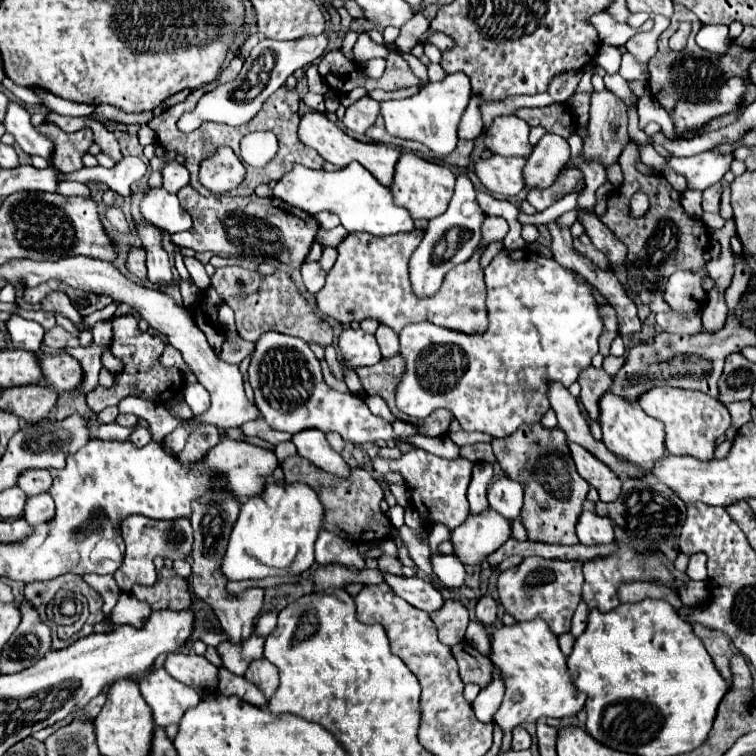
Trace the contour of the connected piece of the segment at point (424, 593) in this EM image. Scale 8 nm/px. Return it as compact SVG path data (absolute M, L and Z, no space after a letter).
M382 573L384 583L388 583L388 587L402 597L404 601L408 601L412 607L422 609L426 613L434 613L442 607L444 599L438 593L438 589L432 587L432 583L420 579L420 577L396 577L392 573Z

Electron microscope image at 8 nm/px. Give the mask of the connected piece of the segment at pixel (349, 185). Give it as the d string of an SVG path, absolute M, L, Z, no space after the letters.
M350 163L338 171L312 171L308 167L296 165L284 175L282 181L276 183L274 197L288 203L290 207L306 211L308 215L316 215L320 211L336 213L348 233L366 231L372 235L396 235L410 233L414 229L412 217L404 207L394 203L390 189L380 185L360 163Z

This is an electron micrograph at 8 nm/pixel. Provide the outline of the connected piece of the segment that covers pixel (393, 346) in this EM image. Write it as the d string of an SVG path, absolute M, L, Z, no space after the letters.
M380 325L378 327L376 339L378 339L378 345L382 349L382 357L384 359L390 359L392 355L398 353L398 335L388 325Z

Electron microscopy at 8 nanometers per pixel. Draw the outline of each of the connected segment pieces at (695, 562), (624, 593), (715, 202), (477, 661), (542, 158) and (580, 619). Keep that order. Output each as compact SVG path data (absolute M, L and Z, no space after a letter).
M704 553L692 555L686 573L692 581L706 581L708 579L708 575L706 575L706 555Z
M624 583L620 587L620 601L622 603L638 603L644 599L664 599L668 601L674 609L682 609L682 601L678 593L674 593L670 587L658 587L654 583Z
M716 183L712 187L708 187L704 191L704 201L702 201L702 209L704 211L718 211L720 205L720 195L722 195L722 185Z
M460 641L452 647L452 655L460 667L460 677L464 683L476 683L482 689L492 683L494 667L488 657L484 657L478 649L474 649L470 643Z
M546 133L540 143L534 147L532 155L524 167L524 185L528 191L532 187L550 187L556 181L556 175L566 167L570 157L568 141L560 135Z
M580 601L578 609L576 609L576 613L574 613L574 619L572 619L572 629L570 629L570 633L572 633L574 637L580 637L580 635L584 633L584 629L586 629L586 623L588 623L588 607L584 605L584 601Z

